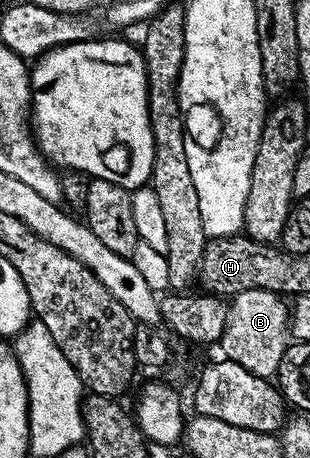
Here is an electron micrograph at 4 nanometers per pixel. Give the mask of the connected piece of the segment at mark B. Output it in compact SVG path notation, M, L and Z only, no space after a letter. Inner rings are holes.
M257 288L242 291L233 297L228 306L227 326L218 343L218 348L224 351L221 353L254 375L265 378L275 377L278 366L282 362L282 354L290 343L290 310L287 301L283 300L285 299L277 293Z

